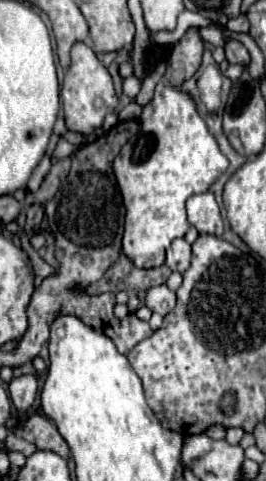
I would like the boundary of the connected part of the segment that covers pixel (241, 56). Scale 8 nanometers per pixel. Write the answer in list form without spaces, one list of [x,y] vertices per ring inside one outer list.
[[[227,41],[225,43],[225,53],[227,53],[227,61],[231,65],[243,65],[245,69],[249,67],[249,51],[239,43],[239,41]]]

